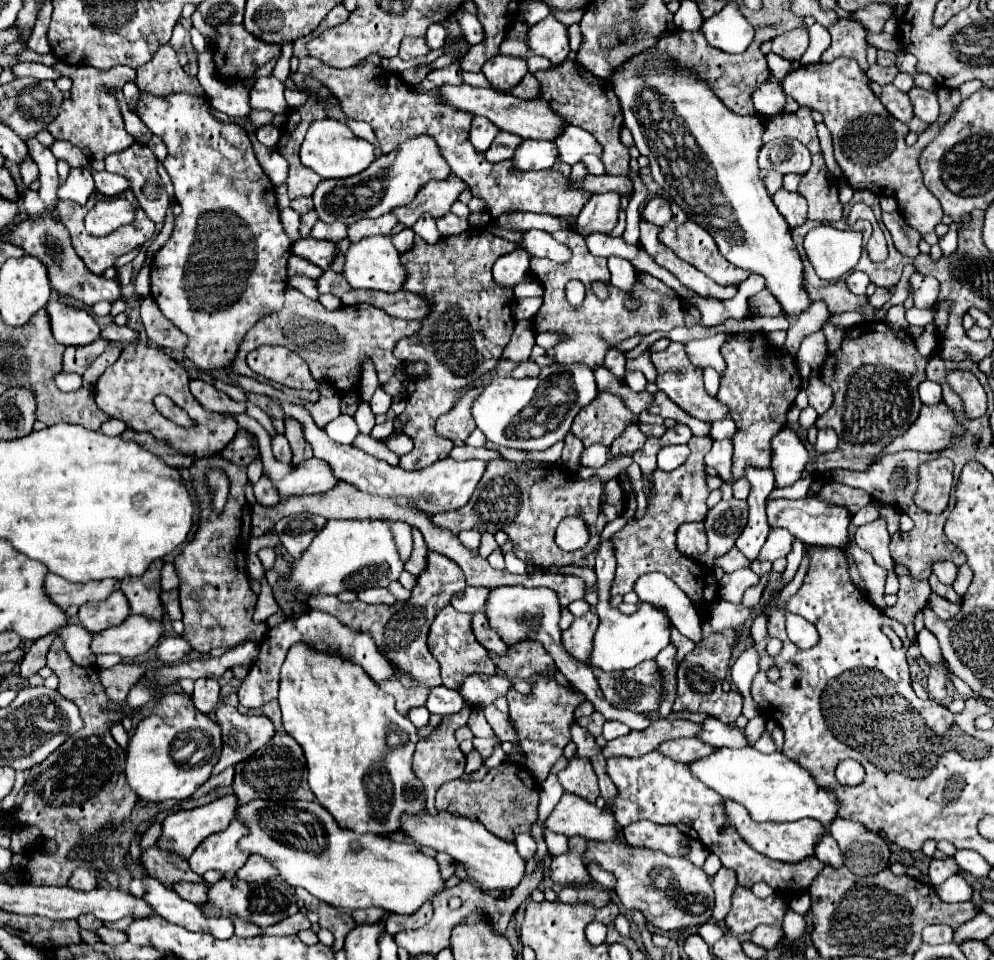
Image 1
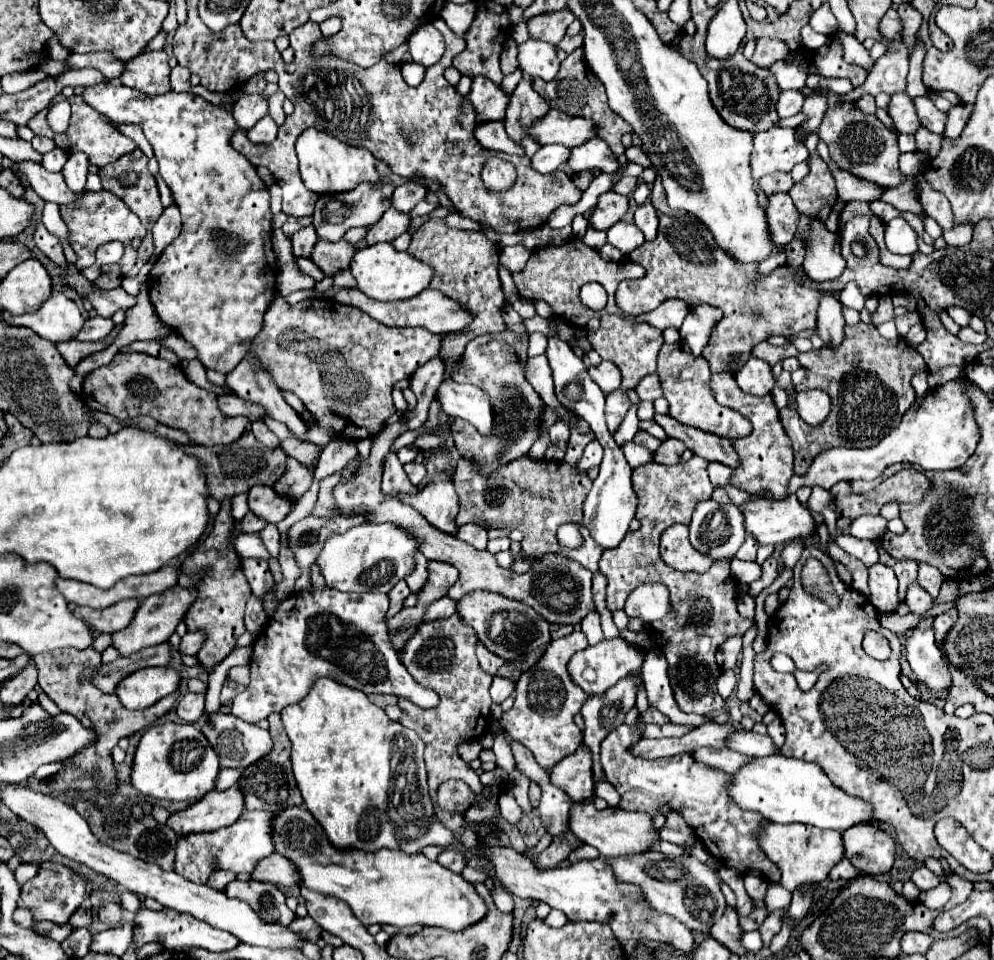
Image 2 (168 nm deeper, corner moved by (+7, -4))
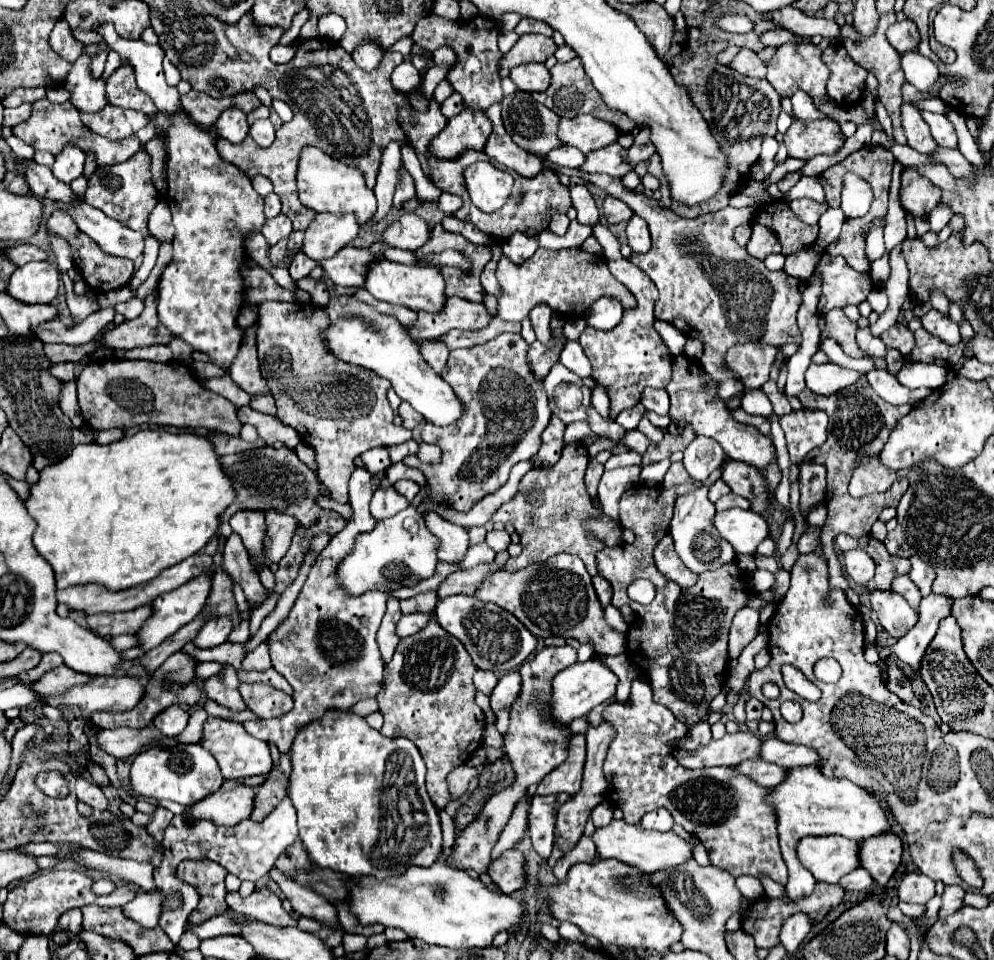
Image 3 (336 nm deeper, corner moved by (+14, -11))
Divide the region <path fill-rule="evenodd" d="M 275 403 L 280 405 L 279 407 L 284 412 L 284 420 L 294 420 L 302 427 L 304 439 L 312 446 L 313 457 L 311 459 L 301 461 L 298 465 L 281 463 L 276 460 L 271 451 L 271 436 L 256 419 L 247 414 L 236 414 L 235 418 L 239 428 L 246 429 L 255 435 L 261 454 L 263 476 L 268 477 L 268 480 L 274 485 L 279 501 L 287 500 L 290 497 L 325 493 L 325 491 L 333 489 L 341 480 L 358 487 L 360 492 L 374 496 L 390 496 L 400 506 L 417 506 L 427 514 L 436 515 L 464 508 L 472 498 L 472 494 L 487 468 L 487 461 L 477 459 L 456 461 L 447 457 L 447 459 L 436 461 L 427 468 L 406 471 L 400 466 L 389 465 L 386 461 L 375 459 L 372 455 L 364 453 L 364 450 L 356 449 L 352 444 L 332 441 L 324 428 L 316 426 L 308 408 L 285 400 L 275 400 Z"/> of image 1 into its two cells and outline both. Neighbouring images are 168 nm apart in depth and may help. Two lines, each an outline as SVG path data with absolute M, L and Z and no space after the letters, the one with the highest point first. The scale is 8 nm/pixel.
M275 400L275 403L280 405L284 412L284 420L294 420L300 424L304 439L312 446L313 456L326 462L337 480L346 481L366 494L393 497L400 506L417 506L430 515L464 508L487 468L487 461L477 459L456 461L447 457L427 468L406 471L400 466L389 465L386 461L375 459L372 455L364 453L364 450L356 449L352 444L332 441L324 428L316 426L308 408L285 400Z
M236 414L235 418L239 428L246 429L255 435L256 444L259 446L261 454L263 476L268 477L268 480L274 485L274 489L278 492L279 501L287 500L290 497L325 493L325 491L333 489L339 483L330 466L326 462L316 459L316 456L306 461L301 461L298 465L281 463L276 460L273 451L271 451L271 436L268 435L269 433L266 429L250 415Z

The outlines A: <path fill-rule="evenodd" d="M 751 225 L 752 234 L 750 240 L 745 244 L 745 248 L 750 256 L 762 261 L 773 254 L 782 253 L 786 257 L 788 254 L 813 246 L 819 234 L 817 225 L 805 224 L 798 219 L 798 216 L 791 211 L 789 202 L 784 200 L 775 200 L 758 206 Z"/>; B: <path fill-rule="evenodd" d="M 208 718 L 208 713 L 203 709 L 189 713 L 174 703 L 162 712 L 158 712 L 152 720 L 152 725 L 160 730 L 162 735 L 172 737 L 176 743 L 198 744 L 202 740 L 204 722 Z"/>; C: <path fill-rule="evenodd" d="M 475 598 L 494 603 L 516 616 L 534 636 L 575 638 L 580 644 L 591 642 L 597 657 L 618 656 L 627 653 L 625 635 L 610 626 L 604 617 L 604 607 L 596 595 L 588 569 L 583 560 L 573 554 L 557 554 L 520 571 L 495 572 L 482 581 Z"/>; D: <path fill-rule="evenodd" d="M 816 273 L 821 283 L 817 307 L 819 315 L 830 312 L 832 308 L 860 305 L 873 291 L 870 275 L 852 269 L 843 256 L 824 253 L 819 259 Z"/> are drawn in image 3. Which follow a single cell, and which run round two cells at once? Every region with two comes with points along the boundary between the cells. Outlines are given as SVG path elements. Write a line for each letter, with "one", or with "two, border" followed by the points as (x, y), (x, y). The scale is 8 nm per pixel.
A: two, border (752, 226), (754, 224), (765, 225), (779, 241), (781, 252)
B: two, border (189, 713), (186, 725), (172, 738)
C: one
D: one

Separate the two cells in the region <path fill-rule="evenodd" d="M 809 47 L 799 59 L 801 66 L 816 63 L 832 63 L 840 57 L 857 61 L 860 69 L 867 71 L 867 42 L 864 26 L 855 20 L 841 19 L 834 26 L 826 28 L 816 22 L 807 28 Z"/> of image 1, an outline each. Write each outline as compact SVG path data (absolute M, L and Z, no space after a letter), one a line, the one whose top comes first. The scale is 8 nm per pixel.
M841 19L829 27L831 44L822 53L821 63L832 63L840 57L849 57L857 61L860 69L867 71L867 42L864 26L855 20Z
M816 22L810 28L807 28L809 36L809 47L805 55L799 59L801 66L816 64L821 62L821 56L831 44L831 35L829 28L823 27Z

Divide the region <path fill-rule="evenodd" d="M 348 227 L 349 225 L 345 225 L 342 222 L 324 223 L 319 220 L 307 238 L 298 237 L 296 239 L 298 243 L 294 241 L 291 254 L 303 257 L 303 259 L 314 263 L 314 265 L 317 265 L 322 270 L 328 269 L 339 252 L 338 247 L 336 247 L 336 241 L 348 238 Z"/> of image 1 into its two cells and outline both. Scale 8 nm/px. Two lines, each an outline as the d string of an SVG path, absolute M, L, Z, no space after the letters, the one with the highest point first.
M319 220L314 225L309 237L332 242L342 241L348 238L348 227L349 225L345 225L342 222L324 223Z
M309 236L307 238L298 237L296 240L298 243L294 241L291 254L303 257L322 270L330 268L339 252L336 242Z

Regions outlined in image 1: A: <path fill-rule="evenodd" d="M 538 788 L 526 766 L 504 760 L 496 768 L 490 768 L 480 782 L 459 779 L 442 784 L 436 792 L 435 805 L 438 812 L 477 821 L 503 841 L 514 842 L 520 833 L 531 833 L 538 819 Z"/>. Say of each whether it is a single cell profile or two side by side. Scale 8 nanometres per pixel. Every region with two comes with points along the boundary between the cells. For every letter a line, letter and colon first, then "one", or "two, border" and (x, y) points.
A: one

